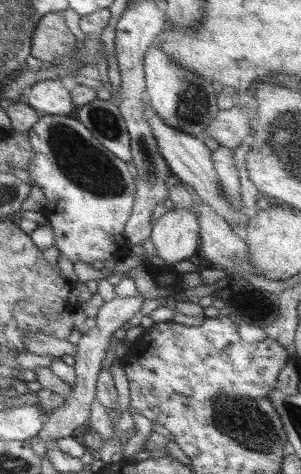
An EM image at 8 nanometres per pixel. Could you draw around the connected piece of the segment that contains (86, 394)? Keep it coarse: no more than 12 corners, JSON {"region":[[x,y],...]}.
{"region":[[143,298],[97,302],[95,326],[75,344],[75,384],[47,414],[37,438],[71,438],[89,404],[115,330]]}

